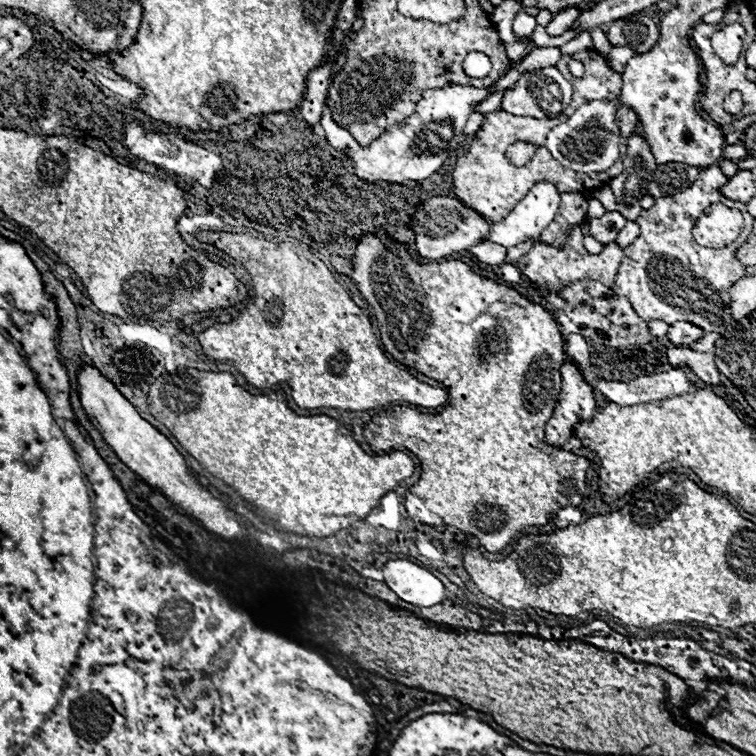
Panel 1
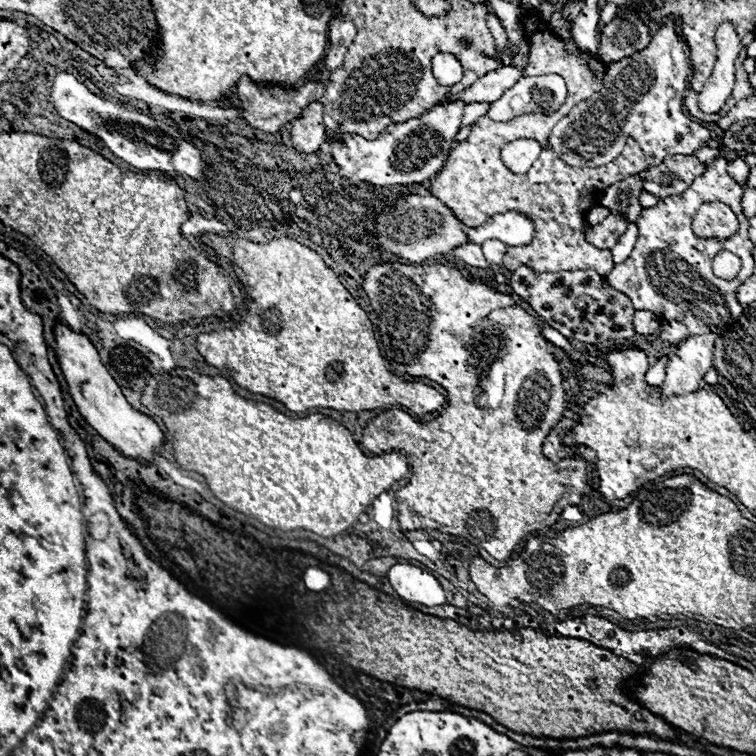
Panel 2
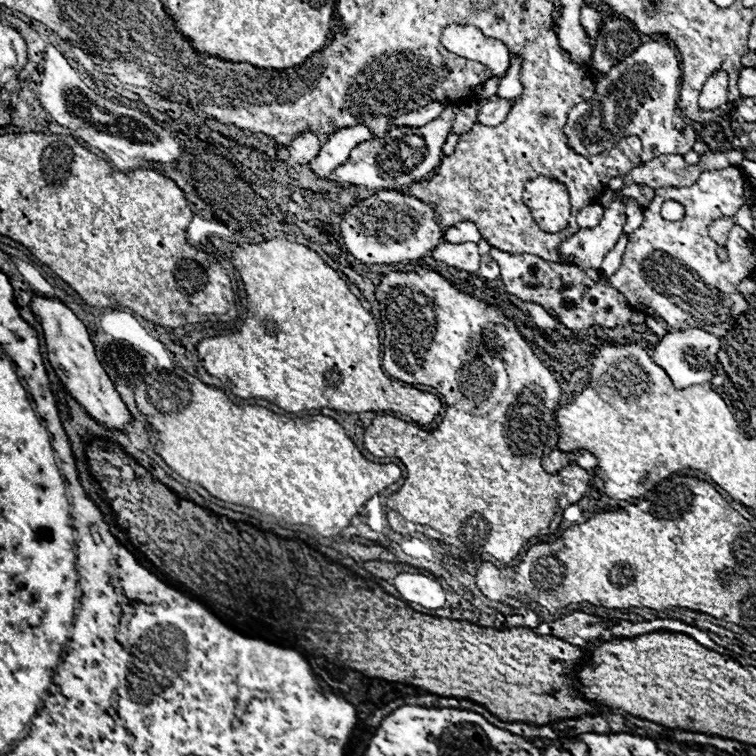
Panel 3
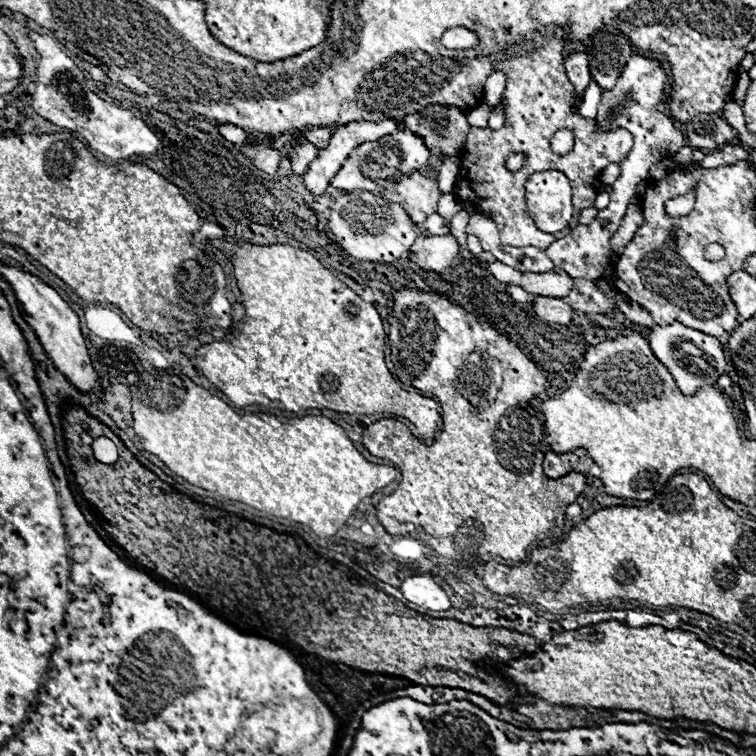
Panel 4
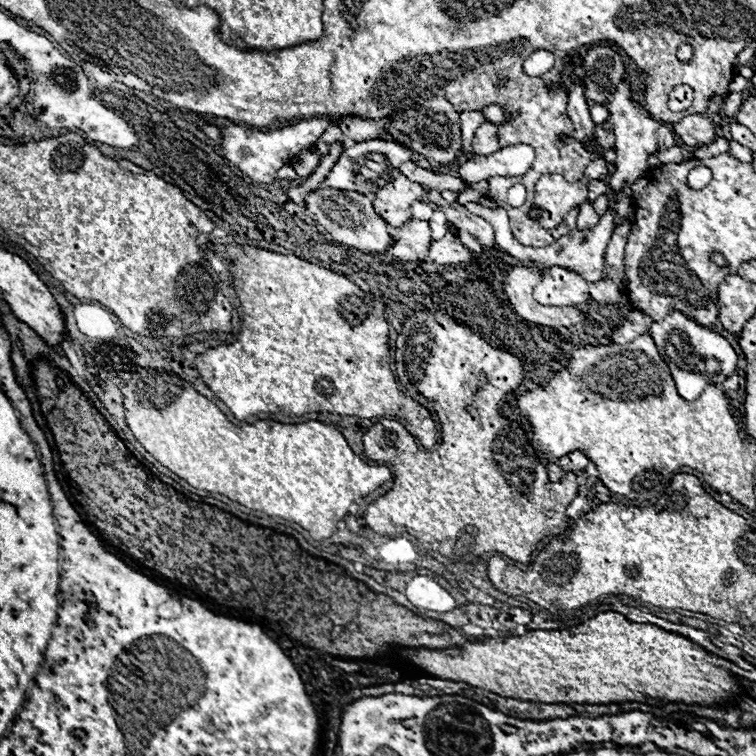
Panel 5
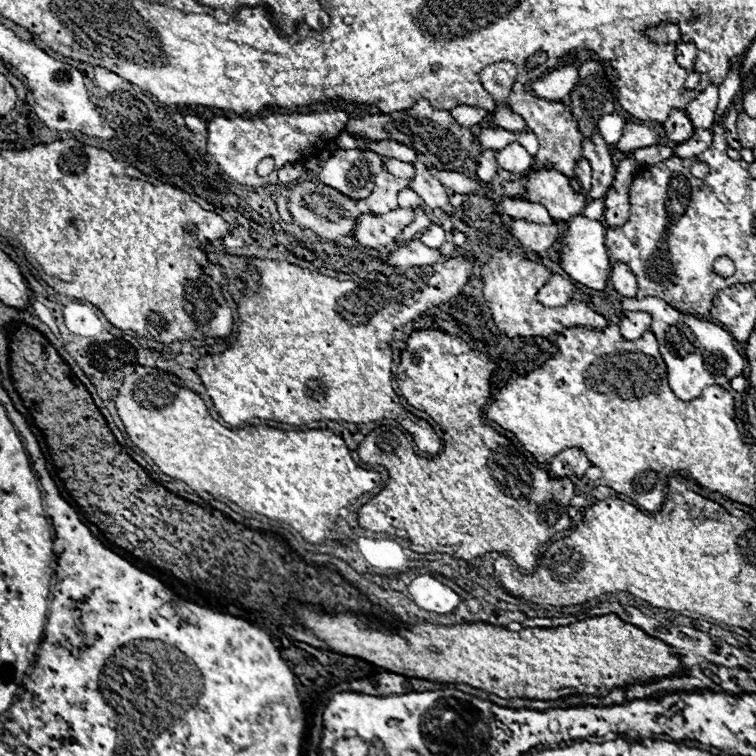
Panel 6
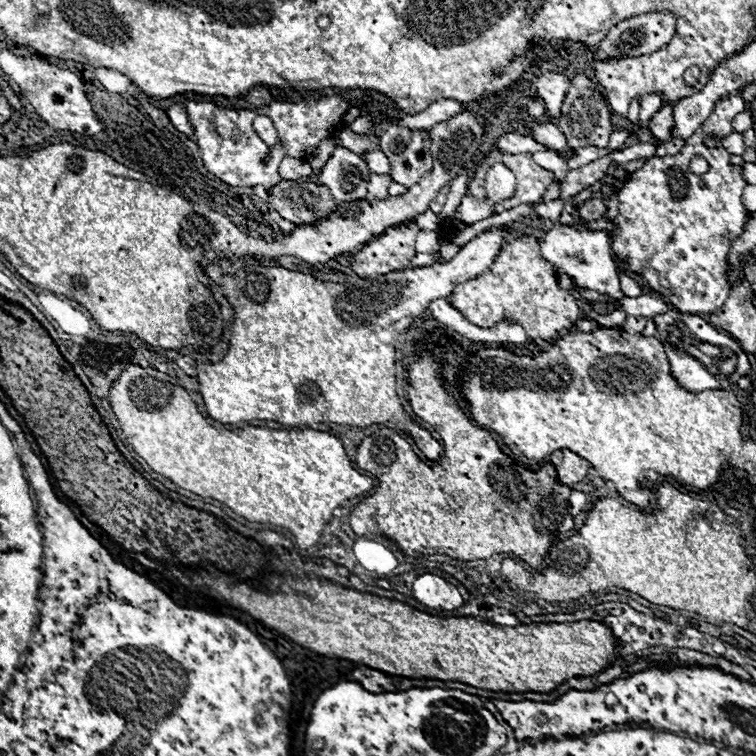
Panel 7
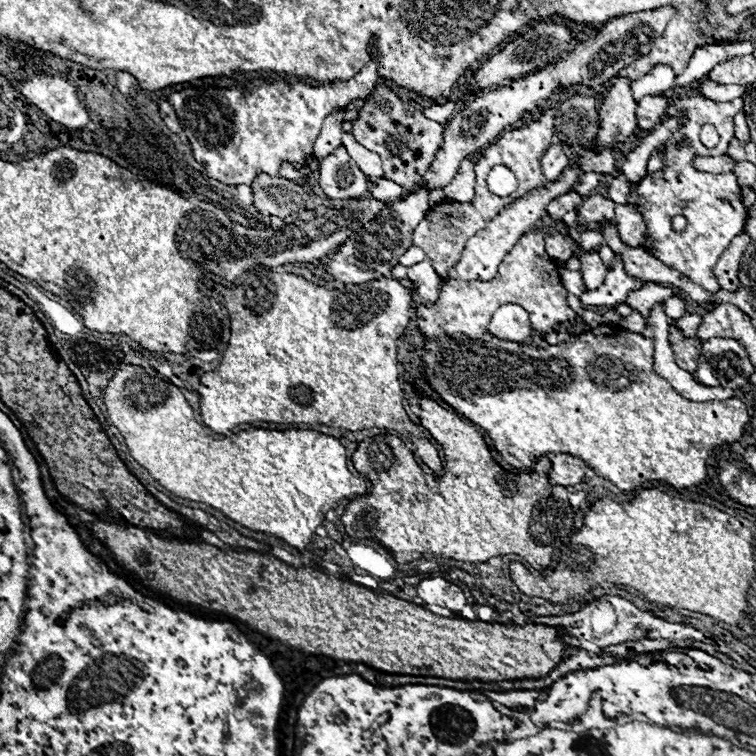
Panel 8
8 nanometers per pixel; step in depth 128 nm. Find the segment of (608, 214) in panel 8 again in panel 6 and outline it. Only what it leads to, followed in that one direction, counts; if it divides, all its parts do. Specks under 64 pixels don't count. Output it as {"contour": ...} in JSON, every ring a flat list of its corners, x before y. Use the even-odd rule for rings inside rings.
{"contour":[[592,200,586,204,586,208,582,210,584,216,590,216,594,220,604,222,604,200]]}

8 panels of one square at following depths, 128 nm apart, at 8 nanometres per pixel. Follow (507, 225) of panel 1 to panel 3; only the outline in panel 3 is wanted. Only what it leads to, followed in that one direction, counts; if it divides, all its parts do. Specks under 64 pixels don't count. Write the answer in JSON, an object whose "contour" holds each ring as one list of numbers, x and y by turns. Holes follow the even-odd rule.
{"contour":[[462,222,462,224,456,224,456,226,450,226,446,228,446,240,452,242,452,244,462,244,462,242,478,242,482,236,480,236,480,230,474,222]]}

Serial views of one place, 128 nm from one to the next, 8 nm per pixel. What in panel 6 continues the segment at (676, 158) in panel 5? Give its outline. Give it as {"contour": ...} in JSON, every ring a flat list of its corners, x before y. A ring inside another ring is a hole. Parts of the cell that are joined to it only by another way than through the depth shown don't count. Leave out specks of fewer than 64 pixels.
{"contour":[[648,146,648,148,640,148,634,152,634,160,640,162,642,166,658,164,658,162,664,162,672,156,674,156,674,150,670,146]]}

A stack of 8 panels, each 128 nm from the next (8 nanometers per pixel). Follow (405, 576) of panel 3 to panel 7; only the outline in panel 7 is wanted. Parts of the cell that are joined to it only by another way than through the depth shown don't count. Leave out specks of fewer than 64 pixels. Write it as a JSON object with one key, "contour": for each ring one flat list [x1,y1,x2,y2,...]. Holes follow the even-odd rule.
{"contour":[[422,574,412,584,412,596,432,610,456,610,464,604,458,588,434,574]]}

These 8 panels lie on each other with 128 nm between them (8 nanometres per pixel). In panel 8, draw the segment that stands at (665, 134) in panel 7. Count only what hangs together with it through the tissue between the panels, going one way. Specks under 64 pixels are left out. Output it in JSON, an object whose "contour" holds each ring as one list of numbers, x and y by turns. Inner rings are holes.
{"contour":[[646,96,636,108,636,120,642,130,652,130,656,124,662,122,664,112,668,108,668,100,660,96]]}

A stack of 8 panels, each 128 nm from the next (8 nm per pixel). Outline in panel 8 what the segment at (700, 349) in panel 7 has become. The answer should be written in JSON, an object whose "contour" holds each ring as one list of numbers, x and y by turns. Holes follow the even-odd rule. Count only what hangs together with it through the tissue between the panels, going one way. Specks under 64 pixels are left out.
{"contour":[[684,314,680,320,672,320,672,322,676,322,676,326,682,330,686,338,694,338,702,324,702,318,698,314],[710,338,702,344,698,356,698,368,692,376,698,376,698,382,704,386,722,386,722,388,742,388,748,384,754,366,748,358,748,352,730,338]]}

